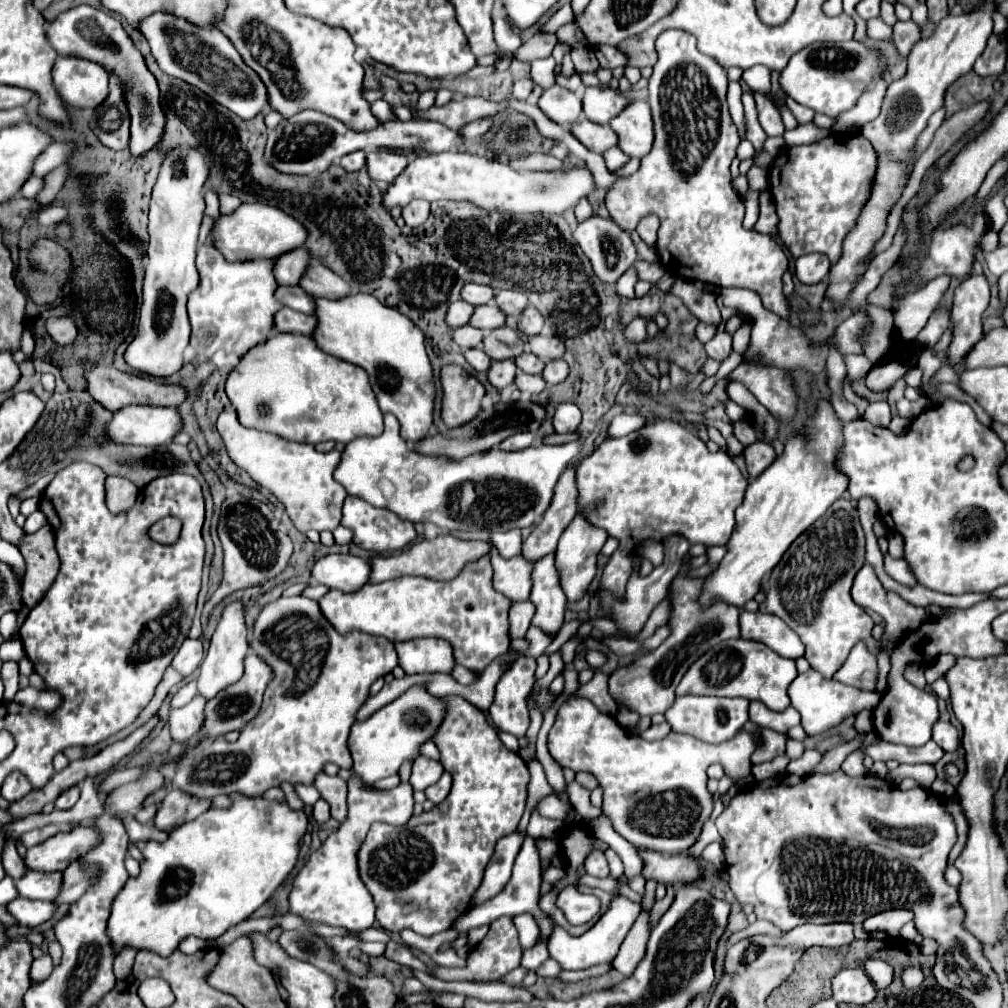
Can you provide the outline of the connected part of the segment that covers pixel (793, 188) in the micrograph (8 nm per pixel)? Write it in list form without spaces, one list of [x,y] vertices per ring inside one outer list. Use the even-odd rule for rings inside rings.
[[[859,133],[828,136],[810,146],[792,146],[774,162],[770,192],[780,216],[780,238],[794,258],[810,252],[826,254],[832,264],[840,258],[842,238],[854,226],[858,210],[862,210],[870,196],[874,164],[874,148]],[[861,140],[868,146],[861,146]]]

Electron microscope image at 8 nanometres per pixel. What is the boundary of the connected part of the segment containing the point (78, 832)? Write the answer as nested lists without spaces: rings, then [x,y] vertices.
[[[80,824],[30,848],[26,864],[34,870],[64,870],[70,862],[82,858],[98,846],[98,840],[98,832],[92,826]]]

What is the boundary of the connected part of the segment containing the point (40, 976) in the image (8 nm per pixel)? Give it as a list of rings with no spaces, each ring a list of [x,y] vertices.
[[[44,954],[44,956],[40,958],[40,962],[32,964],[32,968],[30,968],[30,984],[42,982],[44,978],[48,978],[48,976],[50,976],[50,972],[52,972],[52,968],[54,968],[52,958],[50,958],[48,954]]]

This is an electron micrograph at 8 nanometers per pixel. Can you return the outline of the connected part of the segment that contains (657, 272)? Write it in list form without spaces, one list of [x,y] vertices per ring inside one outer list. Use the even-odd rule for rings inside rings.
[[[642,260],[642,262],[636,262],[634,266],[636,266],[636,270],[638,270],[640,280],[656,282],[656,280],[660,280],[660,278],[662,278],[662,274],[664,274],[664,268],[662,268],[662,264],[660,264],[660,262],[650,264],[650,262],[644,262],[644,260]]]

